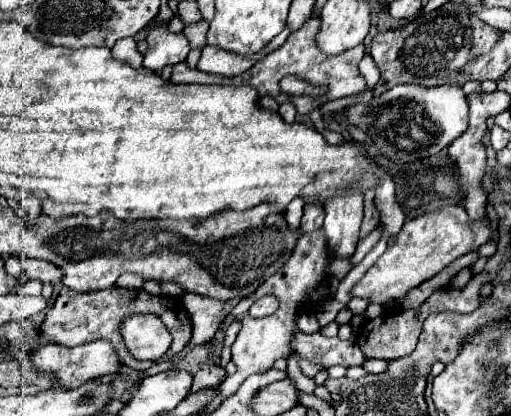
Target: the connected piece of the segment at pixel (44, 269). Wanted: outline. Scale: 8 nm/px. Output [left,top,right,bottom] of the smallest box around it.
[24,259,62,283]

